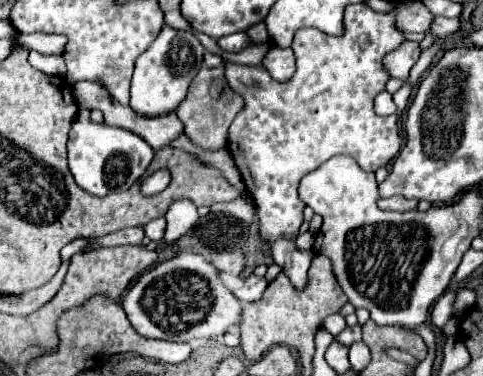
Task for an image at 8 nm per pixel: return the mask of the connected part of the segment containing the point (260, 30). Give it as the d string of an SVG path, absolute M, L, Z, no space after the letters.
M260 22L256 24L256 26L252 26L252 28L248 28L246 34L248 34L248 38L254 43L262 43L269 38L264 22Z

